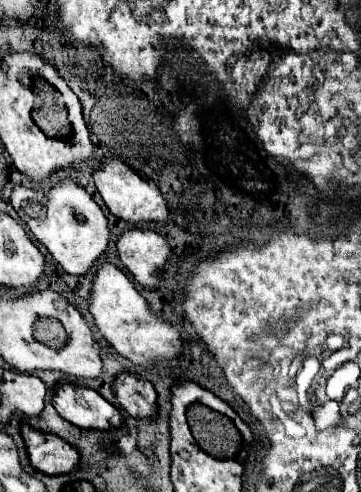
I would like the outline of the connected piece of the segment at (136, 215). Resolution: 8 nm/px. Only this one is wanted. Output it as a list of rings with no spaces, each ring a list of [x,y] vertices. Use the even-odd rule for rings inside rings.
[[[106,159],[102,165],[102,171],[94,173],[94,183],[110,209],[112,215],[126,223],[170,223],[170,209],[166,205],[164,195],[160,193],[158,185],[152,179],[146,179],[144,173],[128,167],[126,163],[118,159]]]

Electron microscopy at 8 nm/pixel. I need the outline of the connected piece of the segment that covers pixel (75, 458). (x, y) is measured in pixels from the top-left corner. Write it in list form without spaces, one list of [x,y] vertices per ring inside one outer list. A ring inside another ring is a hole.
[[[22,425],[30,463],[46,475],[68,475],[80,465],[80,451],[64,439]]]

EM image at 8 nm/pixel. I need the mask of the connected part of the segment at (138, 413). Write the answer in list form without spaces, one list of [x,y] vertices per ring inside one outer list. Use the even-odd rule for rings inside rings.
[[[122,373],[118,375],[114,383],[114,395],[120,401],[120,405],[128,411],[130,417],[136,419],[154,419],[158,413],[158,395],[152,387],[152,383],[138,379],[136,375]]]

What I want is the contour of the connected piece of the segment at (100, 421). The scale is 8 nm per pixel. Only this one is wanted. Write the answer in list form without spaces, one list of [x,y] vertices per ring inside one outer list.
[[[60,383],[56,387],[52,403],[68,423],[80,429],[110,431],[110,429],[120,429],[124,423],[120,409],[108,403],[94,389]]]

